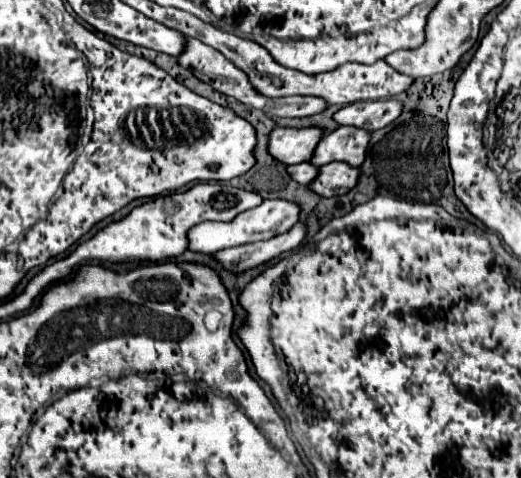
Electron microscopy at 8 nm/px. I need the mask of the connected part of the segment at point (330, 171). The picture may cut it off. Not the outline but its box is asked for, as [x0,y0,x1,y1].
[309,161,361,197]

